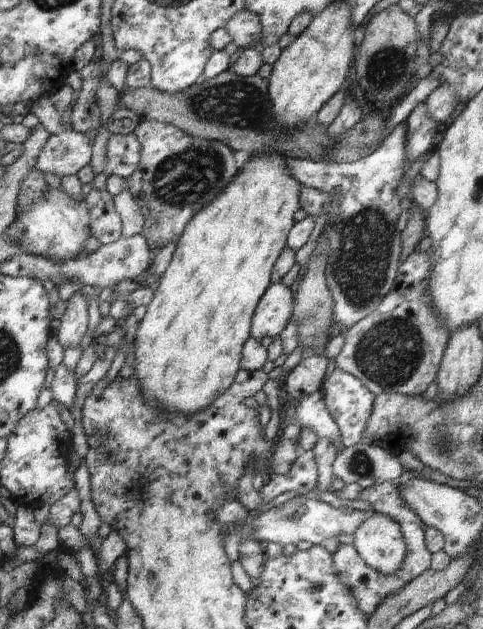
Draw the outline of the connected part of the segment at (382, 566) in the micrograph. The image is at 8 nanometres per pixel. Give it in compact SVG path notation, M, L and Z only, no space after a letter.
M369 512L369 516L357 526L351 546L367 566L385 576L399 570L405 558L405 540L401 526L387 514L379 512Z

